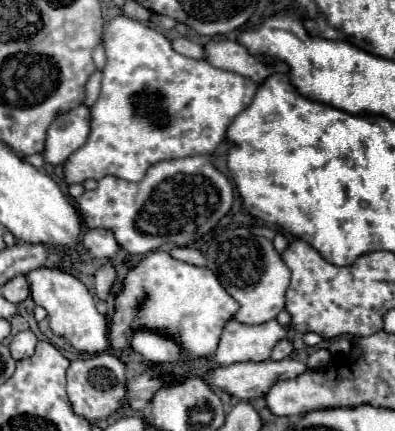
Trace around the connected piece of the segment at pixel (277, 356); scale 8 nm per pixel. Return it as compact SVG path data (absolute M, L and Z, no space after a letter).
M282 339L282 341L276 343L276 347L274 347L270 359L272 359L272 361L280 361L280 359L286 359L290 353L292 353L292 345L290 345L290 341Z

